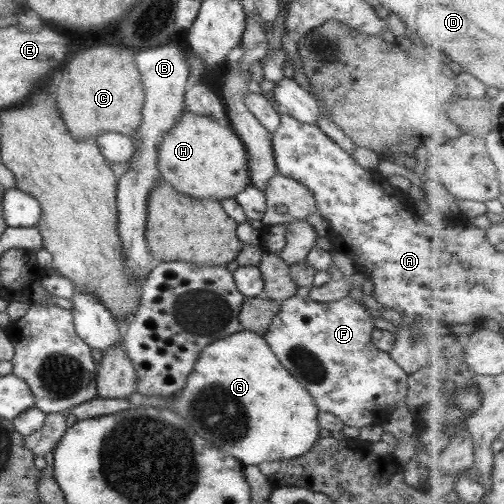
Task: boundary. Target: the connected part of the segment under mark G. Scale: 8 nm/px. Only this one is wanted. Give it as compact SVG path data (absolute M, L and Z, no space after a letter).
M249 330L205 346L185 384L165 406L171 406L197 436L233 456L243 467L299 457L319 439L313 399L283 368L263 337Z

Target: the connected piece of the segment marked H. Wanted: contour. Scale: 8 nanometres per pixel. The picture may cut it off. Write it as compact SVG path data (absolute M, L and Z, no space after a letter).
M183 108L181 114L177 114L177 122L173 122L173 126L161 134L161 142L157 142L155 167L163 180L179 194L211 198L219 203L223 198L234 197L250 184L248 157L241 139L230 127Z

